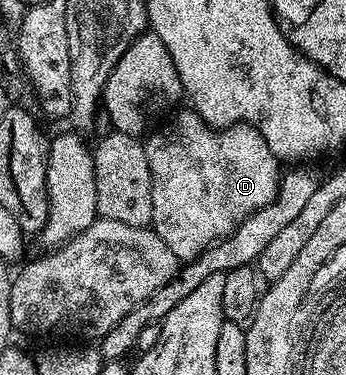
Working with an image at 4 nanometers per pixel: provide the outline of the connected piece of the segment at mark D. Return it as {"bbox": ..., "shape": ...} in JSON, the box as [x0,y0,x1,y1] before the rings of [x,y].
{"bbox":[143,109,282,261],"shape":[[[191,109],[180,111],[169,123],[163,123],[164,122],[161,122],[159,124],[161,127],[158,129],[156,127],[155,130],[147,136],[149,139],[145,138],[143,140],[146,161],[150,161],[150,181],[152,182],[152,222],[150,226],[152,230],[158,233],[158,237],[162,237],[162,241],[166,241],[166,245],[170,245],[170,250],[174,252],[176,260],[187,261],[198,257],[208,247],[211,247],[212,244],[224,239],[235,227],[240,225],[242,220],[250,217],[250,213],[254,213],[258,209],[270,205],[270,201],[276,199],[276,194],[280,188],[282,163],[270,149],[270,145],[266,145],[266,137],[262,137],[262,133],[258,133],[258,129],[251,127],[249,123],[234,123],[231,127],[217,129],[204,123],[200,114]]]}

